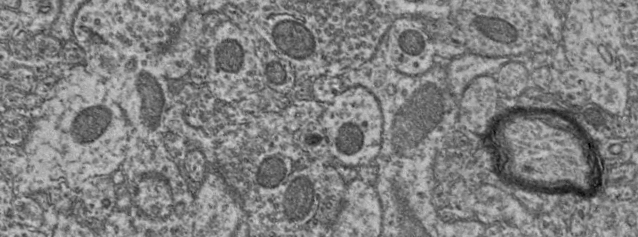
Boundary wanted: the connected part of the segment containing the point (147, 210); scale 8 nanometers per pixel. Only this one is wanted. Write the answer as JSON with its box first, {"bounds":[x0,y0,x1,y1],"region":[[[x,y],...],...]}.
{"bounds":[133,176,172,219],"region":[[[144,176],[135,183],[133,203],[152,219],[165,218],[172,208],[170,186],[160,176]]]}

